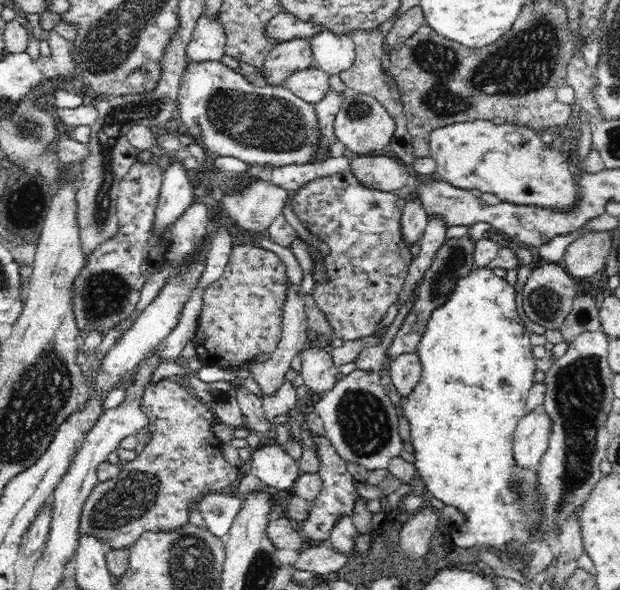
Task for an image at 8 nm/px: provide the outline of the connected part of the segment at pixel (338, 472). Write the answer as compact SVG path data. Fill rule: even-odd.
M313 436L314 443L316 444L316 455L320 459L320 469L318 470L319 476L322 478L322 487L320 493L311 501L311 508L306 519L299 522L301 529L304 533L314 539L314 541L322 542L327 541L330 537L331 529L334 523L340 517L351 517L354 511L356 501L360 499L360 493L354 487L354 477L348 472L346 468L347 462L340 457L331 446L326 436Z

